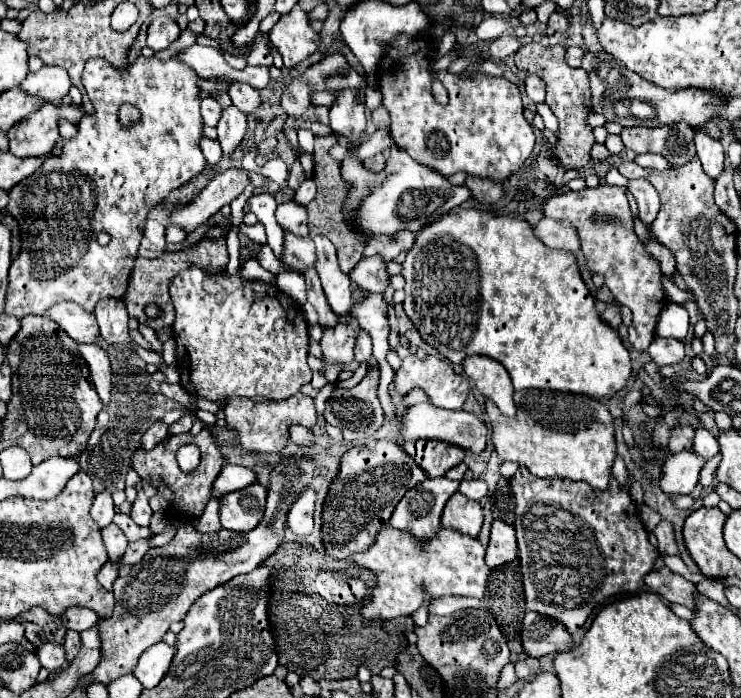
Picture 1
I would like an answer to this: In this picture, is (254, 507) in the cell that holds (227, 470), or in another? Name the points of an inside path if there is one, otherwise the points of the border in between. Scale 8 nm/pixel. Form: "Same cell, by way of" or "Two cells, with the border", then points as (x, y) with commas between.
Two cells, with the border (219, 500), (222, 499), (222, 497), (228, 496), (228, 493), (241, 491), (242, 489), (247, 489), (250, 485), (259, 484)

